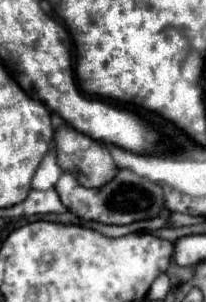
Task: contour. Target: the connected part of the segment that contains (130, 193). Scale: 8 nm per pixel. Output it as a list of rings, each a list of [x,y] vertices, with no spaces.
[[[119,167],[109,183],[91,189],[83,187],[73,173],[63,171],[59,181],[55,183],[55,191],[59,193],[61,203],[67,207],[67,211],[71,211],[83,221],[97,221],[103,225],[131,225],[137,221],[147,221],[157,217],[165,209],[163,189],[159,187],[159,183],[139,177],[129,167]]]

